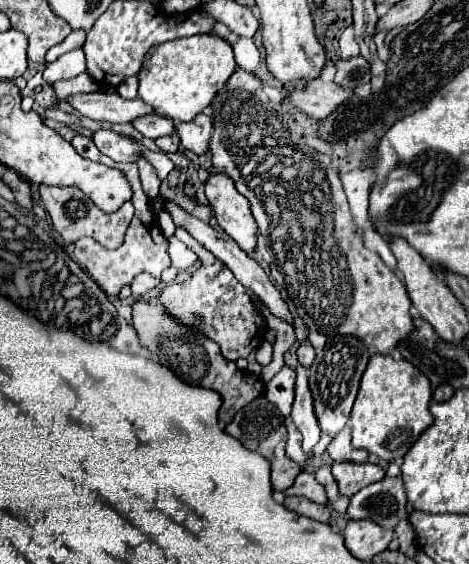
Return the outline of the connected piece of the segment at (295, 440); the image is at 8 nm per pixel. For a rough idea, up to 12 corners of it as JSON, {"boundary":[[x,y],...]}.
{"boundary":[[286,417],[286,455],[298,465],[310,457],[302,451],[302,435]]}

